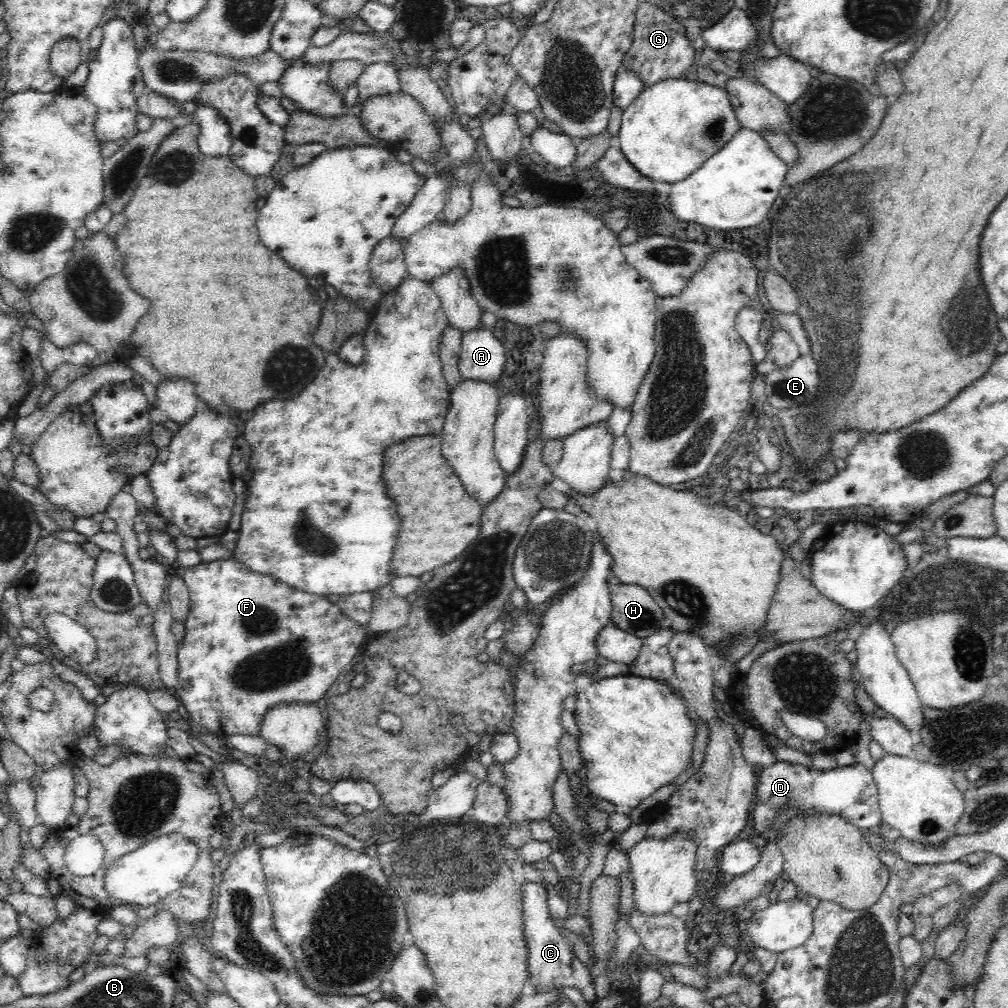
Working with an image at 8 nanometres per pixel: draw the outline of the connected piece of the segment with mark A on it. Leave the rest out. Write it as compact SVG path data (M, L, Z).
M476 328L462 335L458 371L462 381L499 380L504 366L504 347L493 329Z

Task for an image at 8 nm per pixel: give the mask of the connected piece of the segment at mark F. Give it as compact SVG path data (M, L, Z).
M226 558L226 559L220 559L215 560L214 562L207 562L192 566L191 568L187 568L184 570L183 575L184 583L186 584L186 587L189 589L189 606L188 610L186 610L186 618L184 618L184 638L180 642L177 643L177 661L178 661L178 680L179 685L176 691L176 698L180 700L181 704L181 710L183 712L183 715L185 718L191 723L194 730L201 731L206 734L212 734L212 736L215 736L218 738L218 740L224 740L226 748L228 750L232 750L231 742L229 741L229 738L232 735L244 735L244 736L256 736L260 734L261 731L261 725L264 720L264 716L270 712L271 708L274 708L276 705L281 705L284 703L316 703L321 698L324 698L326 692L328 692L328 689L336 680L338 680L338 676L340 676L341 673L347 672L350 670L351 666L354 664L355 659L354 656L358 654L358 650L361 648L362 640L367 638L368 632L364 631L364 627L362 625L358 625L356 621L346 617L340 609L338 609L338 605L336 603L329 602L324 595L318 596L314 593L307 593L302 592L300 589L294 589L291 586L286 585L285 583L276 581L274 578L271 578L270 576L266 575L260 575L258 573L251 572L250 569L246 569L242 563L234 560L234 558Z

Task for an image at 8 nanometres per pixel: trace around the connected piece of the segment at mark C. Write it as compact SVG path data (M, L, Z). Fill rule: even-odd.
M526 881L523 884L523 918L525 942L527 945L526 972L529 976L527 990L533 994L546 993L559 990L564 987L580 989L583 995L590 1000L595 999L595 988L593 988L591 974L582 962L574 955L574 946L565 936L555 928L549 915L546 903L546 890L544 885Z

